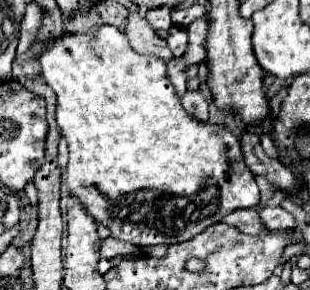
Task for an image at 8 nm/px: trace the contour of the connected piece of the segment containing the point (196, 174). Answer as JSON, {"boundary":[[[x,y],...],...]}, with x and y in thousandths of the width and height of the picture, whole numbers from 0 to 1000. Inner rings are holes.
{"boundary":[[[326,86],[306,114],[306,128],[281,121],[203,121],[177,141],[158,141],[145,176],[126,197],[132,238],[139,238],[139,272],[152,293],[184,321],[184,431],[197,445],[197,466],[223,486],[223,569],[216,569],[216,638],[223,659],[281,714],[281,728],[313,755],[313,769],[332,769],[358,790],[371,824],[416,831],[442,852],[474,852],[474,845],[558,845],[577,831],[610,831],[610,817],[629,817],[655,803],[655,790],[706,769],[726,741],[765,728],[765,721],[810,721],[835,700],[835,645],[823,631],[816,597],[797,583],[777,528],[771,479],[732,445],[732,438],[700,438],[681,424],[655,424],[590,376],[571,314],[558,286],[539,266],[539,224],[513,197],[487,190],[455,190],[435,183],[410,141],[410,128],[365,86]]]}

